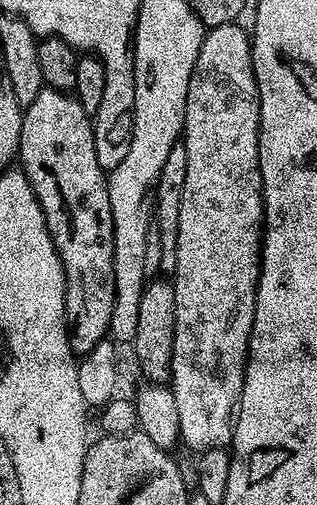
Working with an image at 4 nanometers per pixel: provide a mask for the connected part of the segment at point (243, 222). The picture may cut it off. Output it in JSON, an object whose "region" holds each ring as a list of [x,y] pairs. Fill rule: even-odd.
{"region":[[[229,22],[207,29],[206,37],[200,44],[196,64],[188,84],[186,115],[182,125],[180,144],[188,152],[188,173],[184,179],[184,196],[180,200],[180,228],[176,236],[176,268],[172,275],[174,283],[174,303],[176,304],[176,324],[174,325],[174,347],[172,348],[172,368],[168,386],[176,400],[176,412],[179,413],[179,436],[181,445],[193,452],[226,448],[234,437],[233,421],[242,395],[242,385],[246,375],[246,353],[250,351],[250,333],[254,323],[258,277],[262,271],[262,244],[264,241],[264,211],[262,208],[262,177],[260,176],[260,156],[258,155],[258,129],[260,128],[260,96],[252,64],[250,44],[252,38],[242,24]]]}

